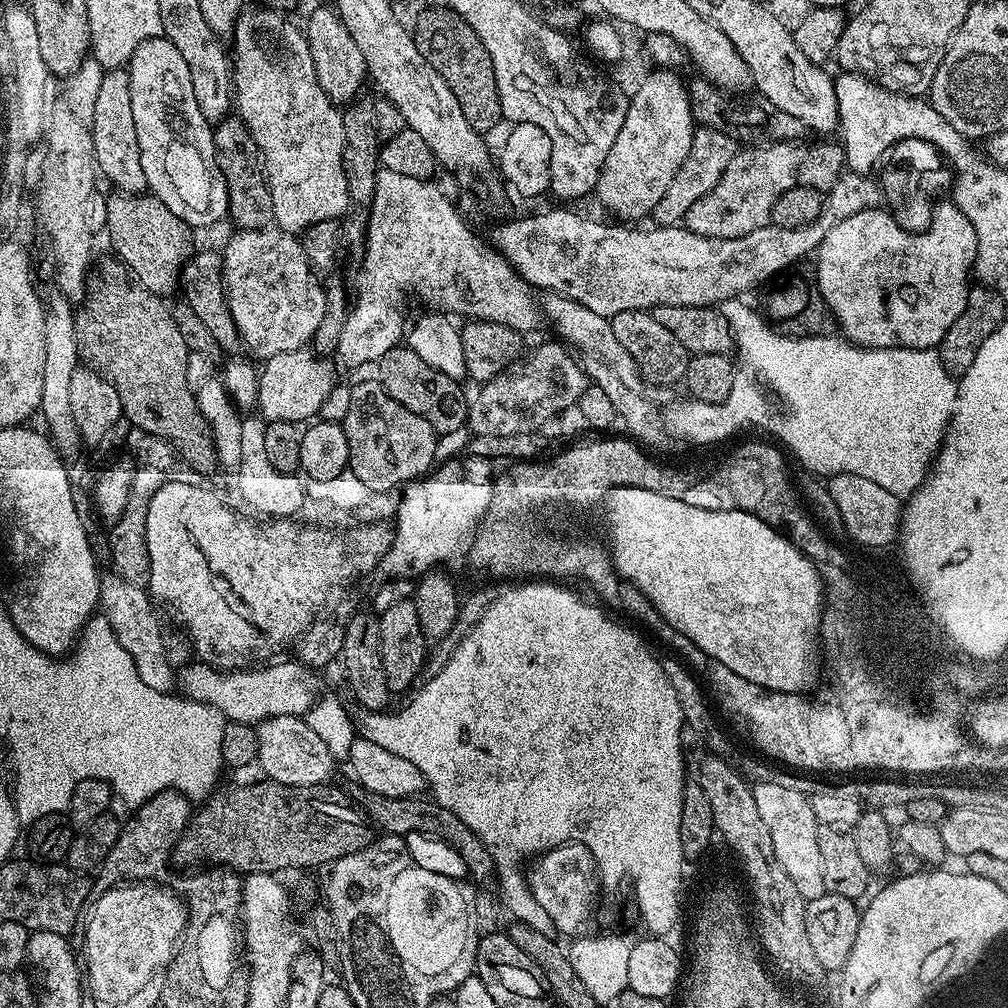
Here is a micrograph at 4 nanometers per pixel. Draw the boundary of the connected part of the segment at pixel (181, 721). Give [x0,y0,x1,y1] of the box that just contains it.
[3,615,225,826]

